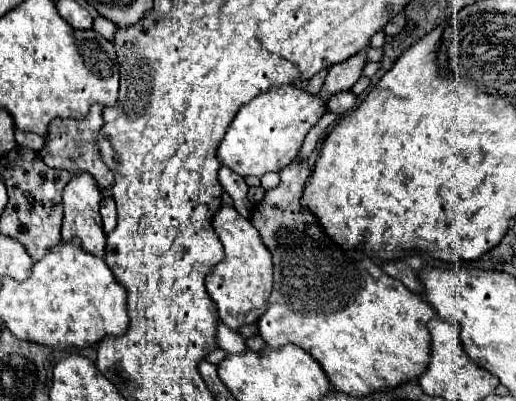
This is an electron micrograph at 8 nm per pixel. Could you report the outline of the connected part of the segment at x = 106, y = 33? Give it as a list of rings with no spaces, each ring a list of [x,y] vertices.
[[[97,17],[93,29],[95,29],[99,35],[103,35],[105,39],[113,39],[113,33],[115,33],[113,21],[109,21],[109,19],[105,19],[105,17]]]

